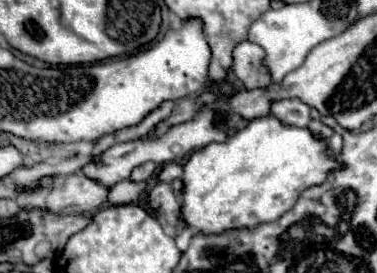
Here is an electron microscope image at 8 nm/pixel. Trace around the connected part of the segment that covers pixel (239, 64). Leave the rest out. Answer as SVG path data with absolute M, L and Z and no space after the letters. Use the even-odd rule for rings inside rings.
M241 41L235 47L231 69L233 69L235 77L247 89L257 89L257 87L267 87L269 85L269 73L263 67L263 57L265 57L263 47L255 45L251 41Z

